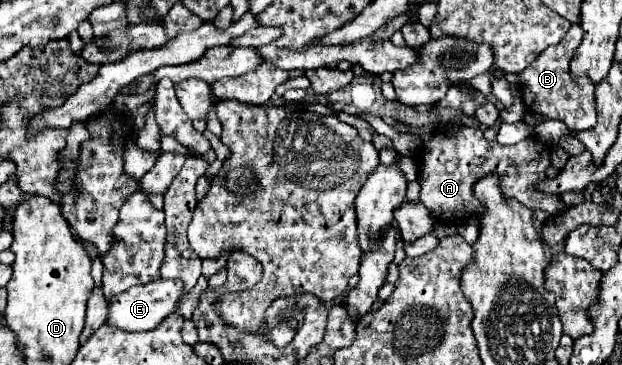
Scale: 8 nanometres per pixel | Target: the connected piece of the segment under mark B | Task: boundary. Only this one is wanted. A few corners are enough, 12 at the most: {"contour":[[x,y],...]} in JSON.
{"contour":[[582,27],[518,73],[528,111],[570,131],[596,125],[594,83],[572,79]]}

